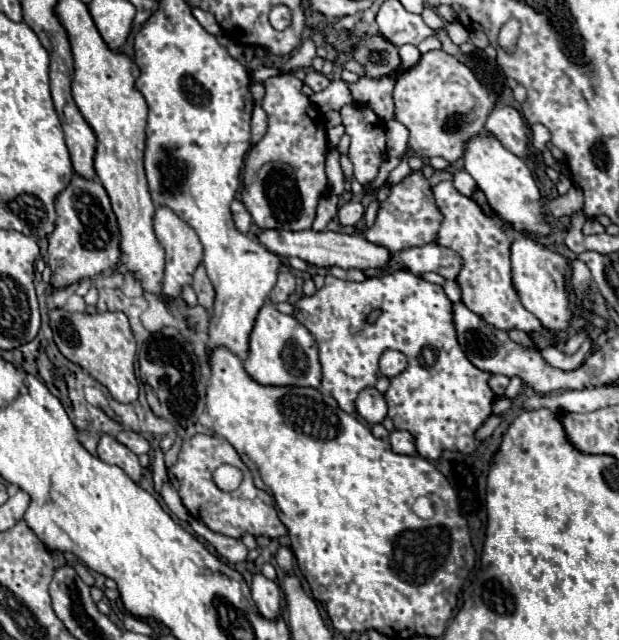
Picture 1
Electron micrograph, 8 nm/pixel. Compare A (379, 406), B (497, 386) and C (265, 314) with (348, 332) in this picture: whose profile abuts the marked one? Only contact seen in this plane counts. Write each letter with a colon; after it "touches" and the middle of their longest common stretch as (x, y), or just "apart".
A: touches (386, 403)
B: touches (490, 387)
C: touches (312, 335)

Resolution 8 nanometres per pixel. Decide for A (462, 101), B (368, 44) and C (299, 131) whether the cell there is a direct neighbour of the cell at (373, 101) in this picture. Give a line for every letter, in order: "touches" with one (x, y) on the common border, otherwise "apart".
A: touches (392, 97)
B: touches (379, 77)
C: apart

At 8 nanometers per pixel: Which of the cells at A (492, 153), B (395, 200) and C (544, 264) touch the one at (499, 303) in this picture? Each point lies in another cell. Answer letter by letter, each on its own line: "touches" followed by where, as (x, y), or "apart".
A: touches (507, 223)
B: touches (440, 211)
C: touches (516, 290)

